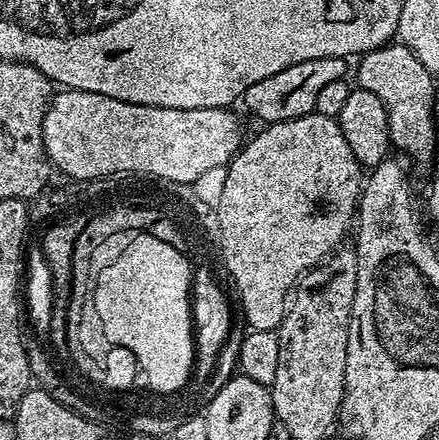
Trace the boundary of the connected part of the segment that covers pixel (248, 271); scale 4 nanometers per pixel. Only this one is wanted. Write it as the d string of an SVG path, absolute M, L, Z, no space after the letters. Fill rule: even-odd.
M312 111L288 122L265 125L261 130L251 140L249 137L226 165L227 178L217 211L222 239L220 260L226 263L238 287L242 312L251 329L272 332L286 317L288 301L298 281L331 255L345 241L342 239L346 231L351 231L364 172L333 116Z

